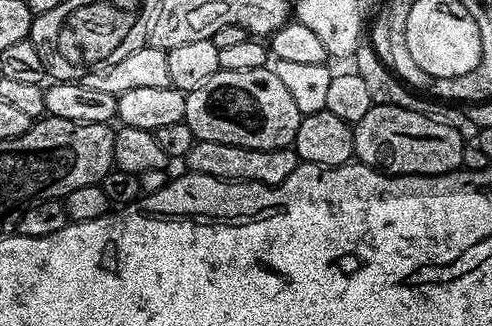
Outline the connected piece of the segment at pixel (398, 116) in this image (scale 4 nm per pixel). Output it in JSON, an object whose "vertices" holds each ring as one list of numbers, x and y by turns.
{"vertices":[[374,105,365,111,365,119,354,122,355,157,358,164,393,177,438,177,440,173,454,173,462,166,465,138,453,127,445,127,442,119,427,117,426,112,409,111,405,107]]}

